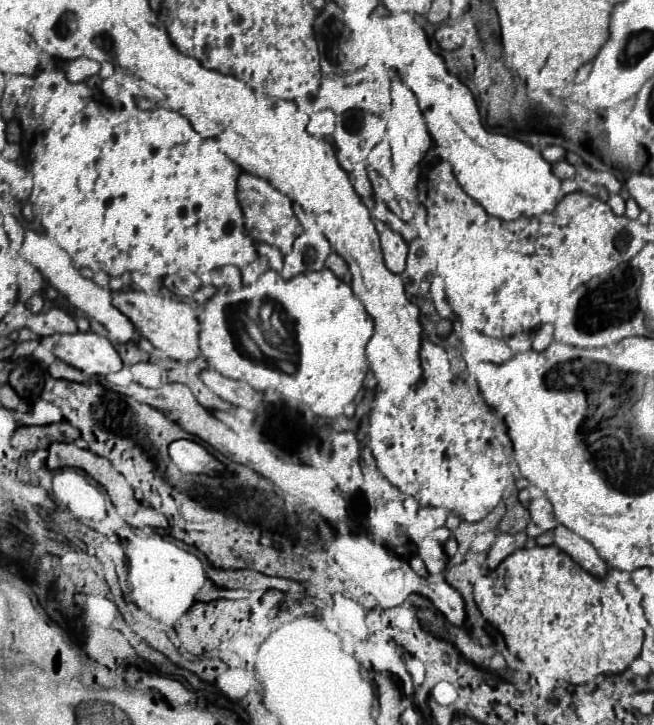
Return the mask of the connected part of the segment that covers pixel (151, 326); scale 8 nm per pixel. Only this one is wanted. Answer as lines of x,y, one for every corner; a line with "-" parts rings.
113,291
113,305
131,319
135,325
135,331
149,339
155,349
159,349
163,355
175,361
193,361
201,349
199,349
199,321
197,311
185,301
169,299
161,295
147,295
143,291

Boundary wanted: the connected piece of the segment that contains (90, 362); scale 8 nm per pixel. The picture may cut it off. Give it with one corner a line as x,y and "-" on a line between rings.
93,331
43,337
41,345
67,365
79,369
83,375
105,377
123,367
123,361
111,341

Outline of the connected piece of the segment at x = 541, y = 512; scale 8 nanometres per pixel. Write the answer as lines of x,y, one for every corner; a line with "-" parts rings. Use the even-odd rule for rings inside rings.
539,497
539,499
533,499
529,503
529,513
531,513
531,521
541,527
543,531
551,531
557,527
557,519
553,515
553,507
549,503
547,497

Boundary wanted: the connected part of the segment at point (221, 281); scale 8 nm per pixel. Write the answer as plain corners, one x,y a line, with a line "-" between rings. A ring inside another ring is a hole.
233,265
211,271
211,277
213,277
215,287
229,287
229,289
239,289
241,287
241,273

